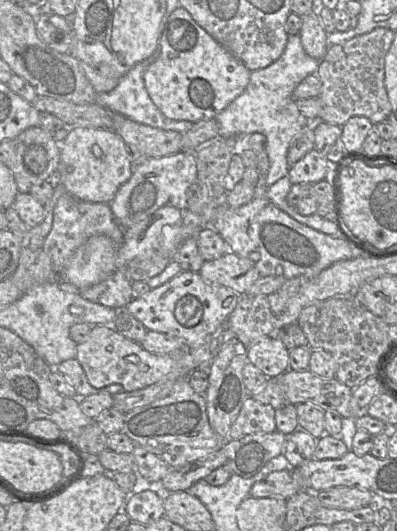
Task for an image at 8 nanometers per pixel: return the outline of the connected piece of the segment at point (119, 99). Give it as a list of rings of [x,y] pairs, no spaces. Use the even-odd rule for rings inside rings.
[[[157,48],[151,56],[145,58],[125,73],[114,89],[108,92],[97,93],[95,100],[96,103],[103,105],[111,111],[131,119],[134,122],[183,133],[192,127],[193,122],[187,120],[173,120],[166,117],[151,100],[145,88],[144,72],[146,68],[157,58],[158,54],[159,48]]]

